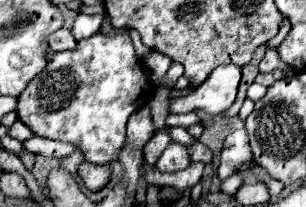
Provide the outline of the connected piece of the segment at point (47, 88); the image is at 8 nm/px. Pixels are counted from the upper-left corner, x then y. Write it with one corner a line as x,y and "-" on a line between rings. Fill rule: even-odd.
94,34
88,40
80,40
74,50
56,52
52,60
48,60
48,66
18,96
16,114
34,134
52,138
52,140
70,142
78,146
80,152
86,154
88,162
104,164
108,160
116,160
118,152
121,152
126,145
128,118
150,100
152,90
154,90
154,84
148,78
144,64
136,56
128,34
120,34
120,36

